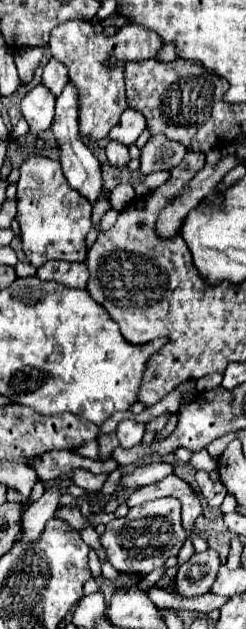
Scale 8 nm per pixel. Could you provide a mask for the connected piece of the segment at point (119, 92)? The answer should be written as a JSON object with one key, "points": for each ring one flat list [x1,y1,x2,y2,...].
{"points":[[67,20,51,30,49,50,59,58,67,70,69,78,79,90,79,132,93,140,105,138,109,130,119,122,121,114,127,110,125,82,123,82,123,62,135,58,155,58,163,46,163,38,139,24,123,26,117,34,105,36,95,34,91,22,87,20]]}

